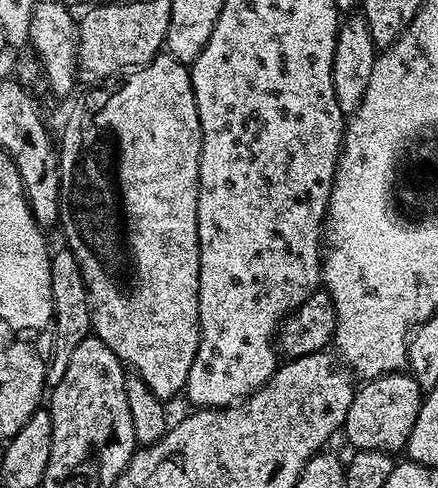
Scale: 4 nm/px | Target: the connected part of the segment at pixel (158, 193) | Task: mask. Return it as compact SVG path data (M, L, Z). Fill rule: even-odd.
M158 53L145 66L126 70L96 87L99 88L70 109L61 139L59 135L62 195L59 225L63 227L81 273L80 282L89 300L94 336L140 376L160 400L168 401L184 390L201 336L198 325L201 266L197 236L201 122L195 105L193 77L190 68L173 55ZM123 237L131 243L131 251L136 256L137 292L134 295L113 291L113 285L102 274L99 261L93 255L95 245L101 249L101 243L119 243Z

